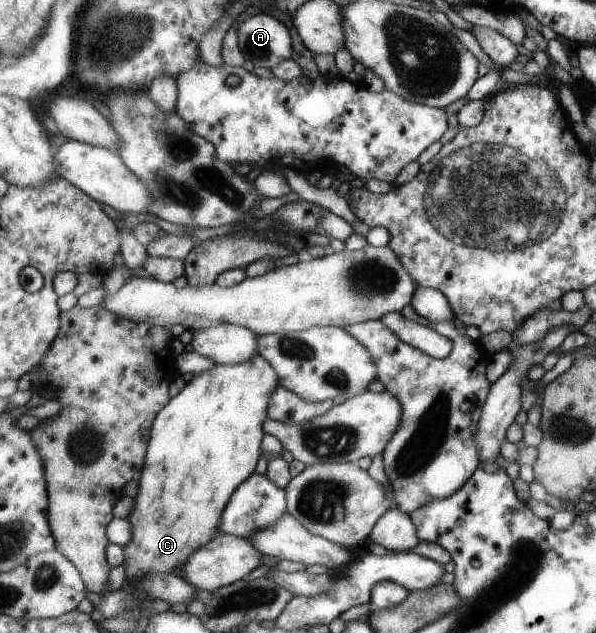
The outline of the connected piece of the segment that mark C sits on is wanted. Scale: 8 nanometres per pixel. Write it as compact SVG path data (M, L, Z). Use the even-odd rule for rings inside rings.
M257 354L245 363L217 363L201 374L187 376L185 388L159 411L147 447L146 466L138 480L135 504L128 516L132 526L131 540L122 546L125 578L119 590L132 597L139 611L145 611L156 601L139 586L148 575L177 574L198 548L218 534L222 524L221 512L242 482L255 473L255 465L262 456L263 423L269 418L270 396L279 386L278 373L273 365Z

